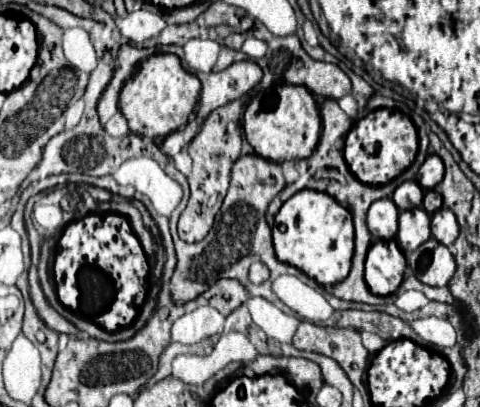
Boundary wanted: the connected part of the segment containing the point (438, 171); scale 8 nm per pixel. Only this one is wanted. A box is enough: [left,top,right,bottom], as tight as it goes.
[417,154,445,190]

